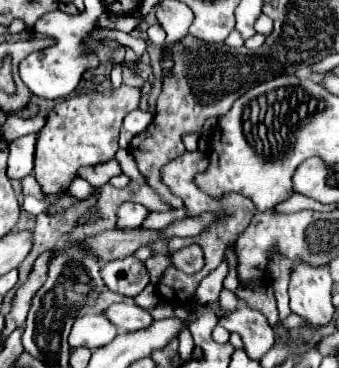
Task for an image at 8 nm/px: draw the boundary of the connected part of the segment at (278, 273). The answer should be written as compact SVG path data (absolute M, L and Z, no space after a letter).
M272 257L270 261L270 271L272 271L272 279L274 279L274 297L276 297L276 305L278 305L279 319L283 321L292 313L288 307L288 283L290 283L290 271L292 265L290 261L278 257Z

